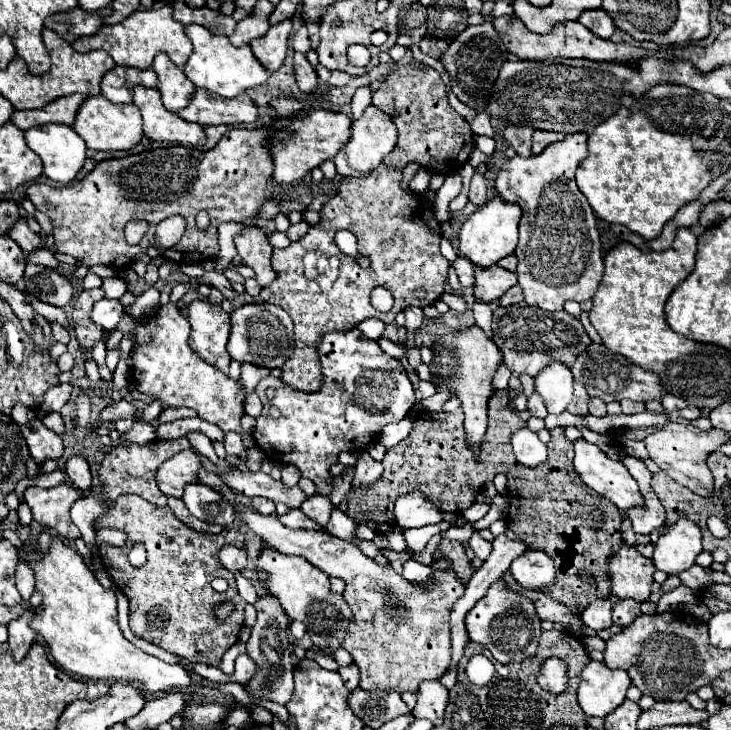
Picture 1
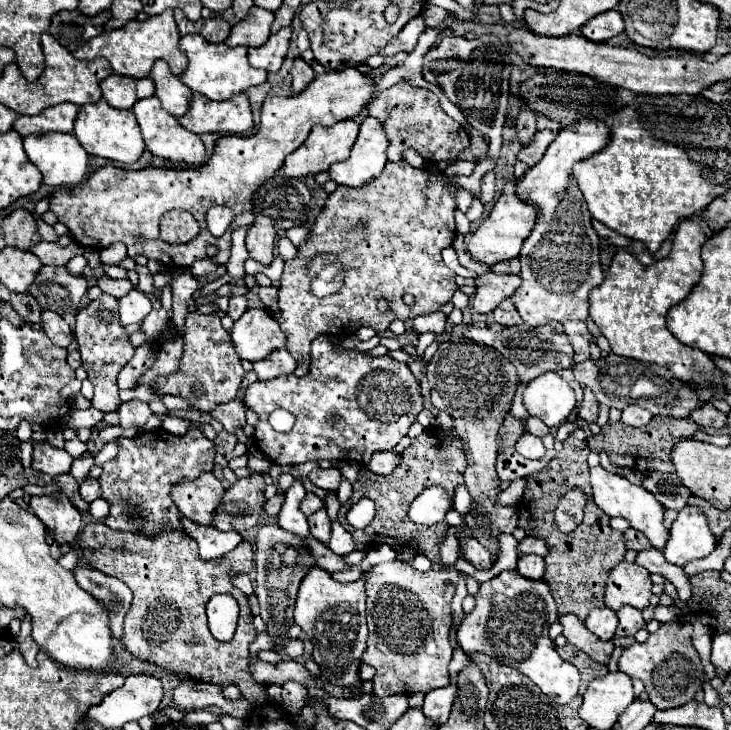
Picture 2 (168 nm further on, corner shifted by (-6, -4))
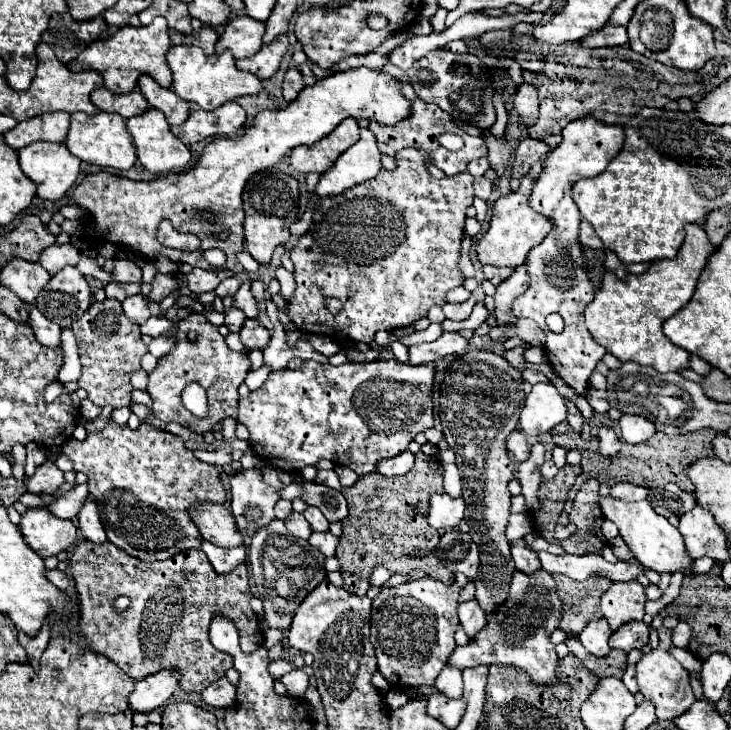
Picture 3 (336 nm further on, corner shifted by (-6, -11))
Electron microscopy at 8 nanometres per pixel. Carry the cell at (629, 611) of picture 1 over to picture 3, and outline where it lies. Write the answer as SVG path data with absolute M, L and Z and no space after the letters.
M642 621L624 623L610 637L610 647L620 651L642 649L644 645L648 645L648 627Z

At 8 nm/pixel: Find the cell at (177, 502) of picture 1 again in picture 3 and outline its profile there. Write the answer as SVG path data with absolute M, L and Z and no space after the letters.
M204 541L202 543L202 551L206 553L206 557L212 563L214 571L220 573L220 575L222 573L230 573L236 565L246 561L246 547L244 545L232 547L232 549L222 549L222 547L212 545L210 541Z

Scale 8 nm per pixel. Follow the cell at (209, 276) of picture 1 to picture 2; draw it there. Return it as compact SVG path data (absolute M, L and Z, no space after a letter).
M230 296L230 308L226 314L232 320L238 320L244 312L246 312L246 296Z

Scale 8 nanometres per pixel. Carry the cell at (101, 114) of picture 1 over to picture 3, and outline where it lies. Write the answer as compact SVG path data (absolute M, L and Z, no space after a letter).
M102 111L96 115L74 113L66 137L66 147L78 159L100 167L114 167L118 171L128 171L136 163L136 149L132 149L132 137L128 135L126 121L116 113L102 113Z

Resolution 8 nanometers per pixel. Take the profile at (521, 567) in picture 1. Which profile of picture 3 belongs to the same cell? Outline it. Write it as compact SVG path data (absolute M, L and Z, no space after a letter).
M516 541L510 545L510 551L512 551L512 561L516 563L516 569L526 573L526 575L532 575L540 569L540 559L536 555L536 551L530 551L524 541Z

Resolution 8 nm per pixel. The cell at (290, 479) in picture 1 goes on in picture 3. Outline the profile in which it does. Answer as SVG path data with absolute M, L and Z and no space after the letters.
M292 511L284 523L286 523L286 529L288 529L294 537L298 537L298 539L308 539L310 533L312 533L312 529L310 529L310 525L308 525L308 521L304 519L302 513Z

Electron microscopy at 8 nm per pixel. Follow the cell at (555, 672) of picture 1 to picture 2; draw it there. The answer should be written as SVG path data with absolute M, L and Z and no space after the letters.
M516 570L502 572L490 582L480 584L476 606L464 616L456 642L464 654L484 652L504 666L512 666L526 674L550 700L568 704L578 694L580 672L574 664L564 662L548 636L550 626L558 620L556 602L544 580L528 580Z

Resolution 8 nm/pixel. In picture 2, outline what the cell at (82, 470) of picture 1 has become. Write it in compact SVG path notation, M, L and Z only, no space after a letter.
M86 478L82 484L80 484L80 496L84 502L94 502L96 498L100 498L100 484L98 480L92 480L92 478Z

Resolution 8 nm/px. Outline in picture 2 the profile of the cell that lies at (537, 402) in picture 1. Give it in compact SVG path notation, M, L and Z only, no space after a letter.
M530 416L528 422L526 422L526 432L530 432L532 436L538 436L538 438L544 438L550 430L548 430L548 426L544 422L540 422L534 416Z

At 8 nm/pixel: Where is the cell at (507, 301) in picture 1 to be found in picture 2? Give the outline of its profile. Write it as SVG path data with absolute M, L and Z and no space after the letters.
M504 300L504 302L492 312L492 316L494 316L494 322L498 322L498 324L502 324L502 326L516 326L516 324L522 324L520 314L512 308L510 300Z

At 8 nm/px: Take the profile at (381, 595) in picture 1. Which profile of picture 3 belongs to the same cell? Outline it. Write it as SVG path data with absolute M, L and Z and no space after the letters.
M414 579L396 587L382 587L374 599L374 615L370 619L370 641L378 657L378 671L394 689L412 689L418 685L434 685L442 667L456 649L454 633L458 629L458 593L456 583L444 585L438 579Z

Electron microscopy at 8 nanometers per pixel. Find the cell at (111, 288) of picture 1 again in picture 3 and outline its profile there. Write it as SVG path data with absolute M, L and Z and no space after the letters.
M108 283L104 285L104 291L106 291L106 297L124 301L127 297L139 294L141 285L140 283Z

